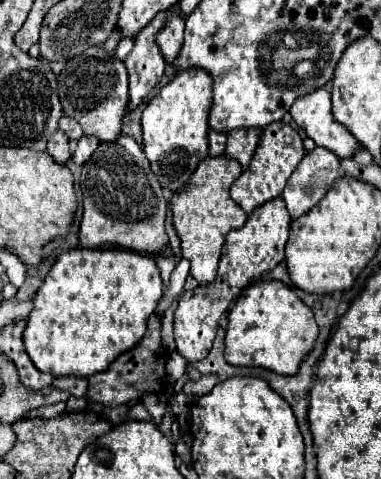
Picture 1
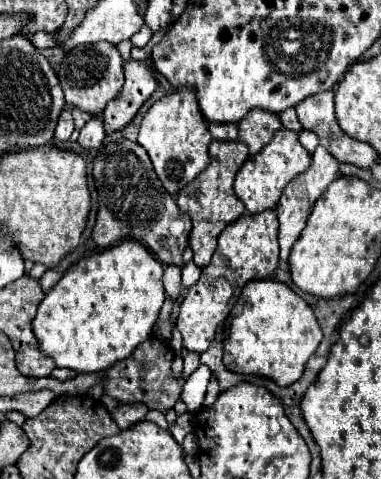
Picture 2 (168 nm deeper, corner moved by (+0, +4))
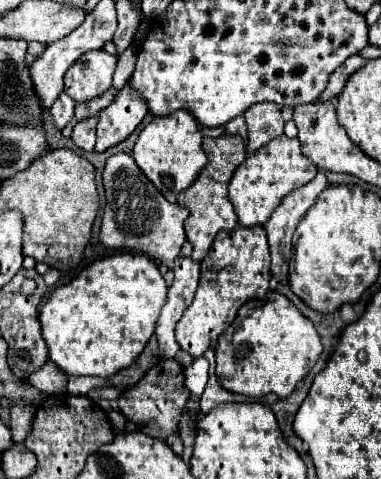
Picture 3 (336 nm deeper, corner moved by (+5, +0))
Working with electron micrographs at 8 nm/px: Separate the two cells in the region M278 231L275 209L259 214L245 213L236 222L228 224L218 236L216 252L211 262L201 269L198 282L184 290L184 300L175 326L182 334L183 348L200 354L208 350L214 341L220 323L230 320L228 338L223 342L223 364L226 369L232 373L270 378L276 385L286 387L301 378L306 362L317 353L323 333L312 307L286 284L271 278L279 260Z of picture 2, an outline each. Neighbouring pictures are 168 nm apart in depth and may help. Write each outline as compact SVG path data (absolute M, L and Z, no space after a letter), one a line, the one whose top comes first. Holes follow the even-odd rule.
M275 209L259 214L245 213L222 230L211 262L201 269L198 282L184 290L184 300L175 326L182 334L185 350L198 354L208 350L217 334L216 328L228 319L244 286L251 280L271 279L279 260L278 231Z
M251 280L232 307L228 338L223 342L224 366L232 373L259 375L286 387L302 376L306 362L317 353L322 329L312 307L283 282Z

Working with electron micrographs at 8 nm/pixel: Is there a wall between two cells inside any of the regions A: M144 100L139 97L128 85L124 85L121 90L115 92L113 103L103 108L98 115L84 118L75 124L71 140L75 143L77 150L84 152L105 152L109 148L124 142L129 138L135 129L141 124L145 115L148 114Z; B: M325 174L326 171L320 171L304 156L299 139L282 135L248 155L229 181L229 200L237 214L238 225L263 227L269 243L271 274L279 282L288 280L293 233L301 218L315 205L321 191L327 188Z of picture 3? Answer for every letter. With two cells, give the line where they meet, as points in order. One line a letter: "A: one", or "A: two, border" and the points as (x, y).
A: two, border (98, 115), (95, 127), (94, 149)
B: two, border (319, 170), (306, 184), (296, 187), (287, 193), (263, 226)

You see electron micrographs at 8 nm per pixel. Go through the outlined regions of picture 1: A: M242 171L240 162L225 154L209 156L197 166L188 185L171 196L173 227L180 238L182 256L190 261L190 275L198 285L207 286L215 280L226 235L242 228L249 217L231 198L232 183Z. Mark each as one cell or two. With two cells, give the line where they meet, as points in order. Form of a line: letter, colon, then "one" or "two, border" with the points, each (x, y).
A: one

